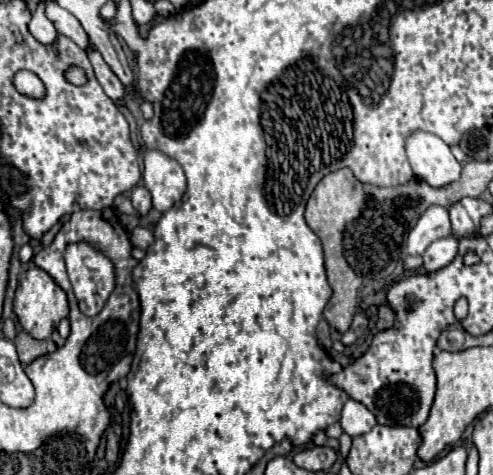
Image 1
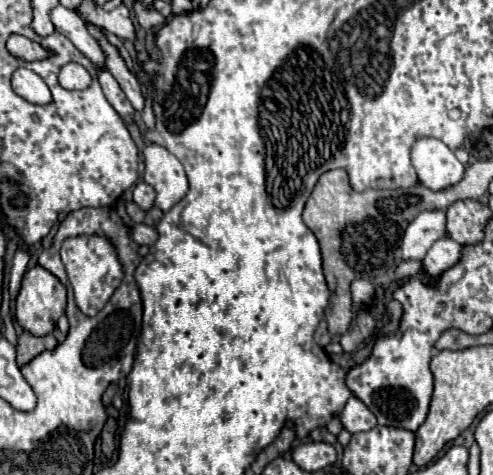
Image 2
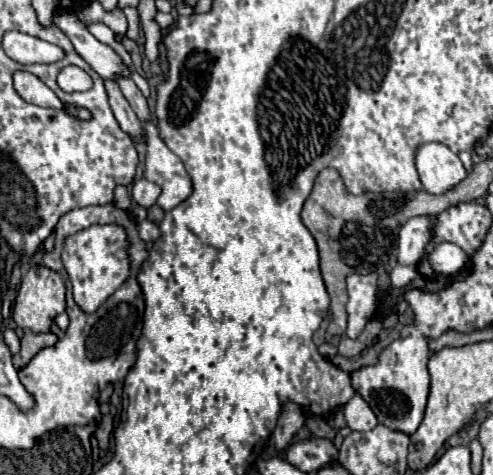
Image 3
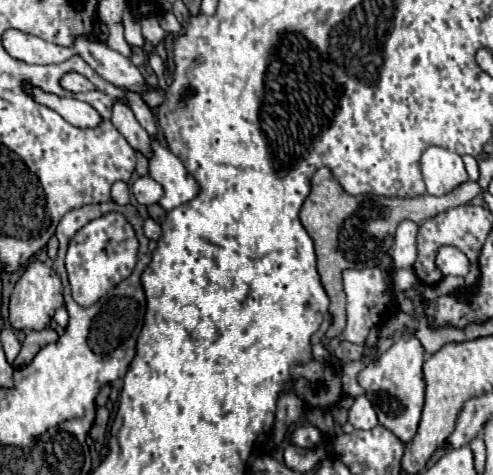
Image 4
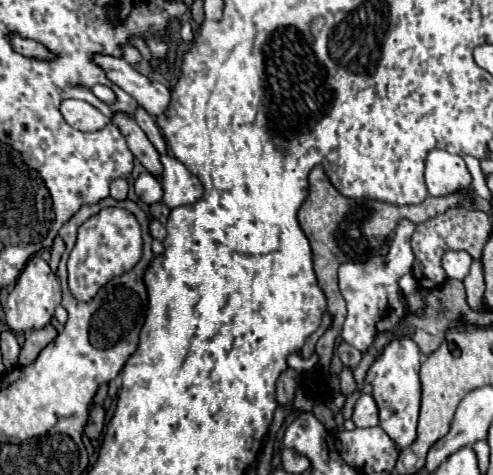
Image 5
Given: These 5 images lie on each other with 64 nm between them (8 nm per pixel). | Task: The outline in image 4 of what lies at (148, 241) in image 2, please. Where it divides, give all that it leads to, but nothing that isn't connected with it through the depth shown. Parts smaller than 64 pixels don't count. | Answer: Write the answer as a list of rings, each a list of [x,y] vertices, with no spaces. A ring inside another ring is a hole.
[[[146,218],[146,220],[144,220],[144,234],[146,234],[146,238],[150,238],[150,240],[158,240],[160,234],[162,234],[160,224],[154,222],[152,218]]]

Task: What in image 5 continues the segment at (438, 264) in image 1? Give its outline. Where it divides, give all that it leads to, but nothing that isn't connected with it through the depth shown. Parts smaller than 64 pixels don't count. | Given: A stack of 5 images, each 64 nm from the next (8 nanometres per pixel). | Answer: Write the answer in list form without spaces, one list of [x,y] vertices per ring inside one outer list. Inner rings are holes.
[[[448,250],[442,256],[442,268],[448,274],[448,278],[458,278],[464,280],[464,276],[468,274],[472,264],[472,258],[468,256],[468,252],[458,252],[458,250]]]

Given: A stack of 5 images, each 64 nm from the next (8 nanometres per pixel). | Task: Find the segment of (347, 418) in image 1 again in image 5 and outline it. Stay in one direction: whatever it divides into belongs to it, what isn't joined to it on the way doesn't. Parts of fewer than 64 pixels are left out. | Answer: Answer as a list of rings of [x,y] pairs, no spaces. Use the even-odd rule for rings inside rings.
[[[362,394],[354,406],[354,414],[352,414],[352,422],[358,428],[372,428],[378,424],[378,408],[376,402],[372,400],[370,394]]]

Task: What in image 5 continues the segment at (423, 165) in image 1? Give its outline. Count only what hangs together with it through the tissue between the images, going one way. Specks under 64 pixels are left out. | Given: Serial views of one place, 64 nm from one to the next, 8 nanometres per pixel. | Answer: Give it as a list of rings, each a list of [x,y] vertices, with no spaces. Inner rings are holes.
[[[430,150],[426,156],[426,186],[430,196],[448,196],[458,190],[470,190],[472,178],[464,160],[446,150]]]

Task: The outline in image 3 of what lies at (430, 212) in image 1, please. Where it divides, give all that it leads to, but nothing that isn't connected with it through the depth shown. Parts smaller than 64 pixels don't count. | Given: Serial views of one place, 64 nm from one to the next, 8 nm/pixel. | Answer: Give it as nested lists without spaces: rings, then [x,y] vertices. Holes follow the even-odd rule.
[[[416,216],[404,224],[400,230],[400,246],[398,246],[398,262],[400,264],[416,264],[424,258],[424,250],[434,238],[434,216]]]

